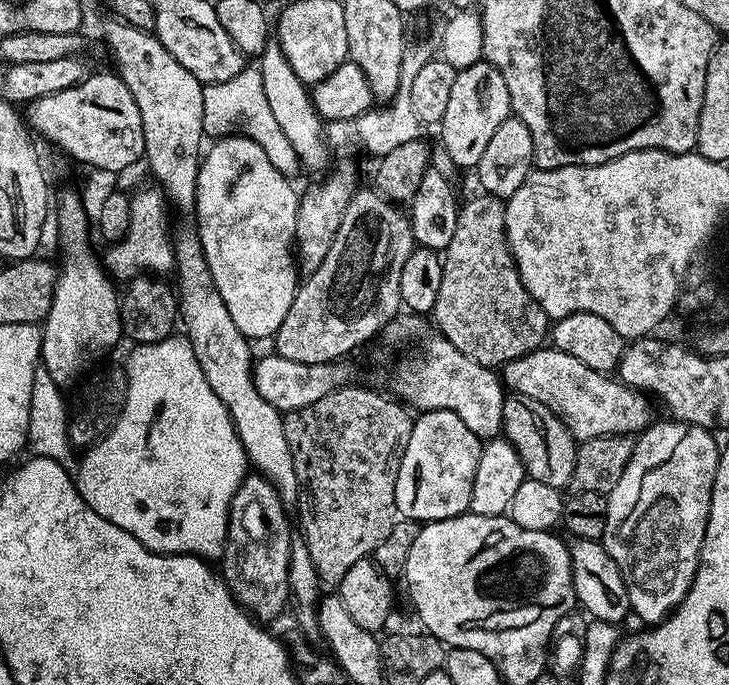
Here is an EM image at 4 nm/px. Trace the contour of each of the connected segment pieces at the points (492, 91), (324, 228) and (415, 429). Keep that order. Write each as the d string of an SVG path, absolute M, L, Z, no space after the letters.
M477 62L457 71L454 86L450 89L450 102L446 102L446 114L438 125L439 143L457 169L475 169L490 138L494 138L494 130L502 126L511 112L510 90L506 90L506 82L493 64Z
M350 165L341 168L333 167L323 177L321 184L316 184L308 193L300 196L298 218L296 219L295 255L298 257L298 268L301 273L311 274L322 266L326 254L330 254L330 246L334 242L334 234L338 234L338 226L342 222L342 214L346 214L346 206L350 198L358 190L356 172Z
M445 408L421 411L412 421L412 433L400 459L394 486L397 513L403 519L405 516L408 520L431 522L469 511L481 447L481 440L462 418L458 418L458 414Z

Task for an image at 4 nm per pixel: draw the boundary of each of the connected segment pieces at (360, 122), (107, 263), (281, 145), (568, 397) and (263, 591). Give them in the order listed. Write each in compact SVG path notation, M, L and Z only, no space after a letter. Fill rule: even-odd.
M438 22L432 28L418 30L412 27L405 35L403 44L401 77L398 78L398 92L386 105L369 109L362 115L352 119L330 120L325 123L324 137L329 147L340 154L350 154L356 148L364 148L374 158L390 153L403 143L421 139L424 125L421 123L414 109L414 100L411 91L414 90L414 80L426 62L435 59L439 53L441 38L445 34L445 23Z
M156 186L152 188L144 188L137 196L131 197L130 208L130 226L126 230L126 234L122 239L113 243L108 248L108 253L103 253L102 263L109 276L115 278L120 282L127 282L133 276L141 274L168 274L175 269L176 259L174 258L174 250L172 249L173 233L170 231L170 224L168 228L168 212L170 216L170 205L161 189Z
M246 66L242 71L230 78L229 81L205 85L203 90L203 130L207 137L223 138L231 135L238 124L244 124L245 135L258 142L265 150L270 162L279 173L289 178L301 171L297 151L282 132L271 113L270 102L262 85L262 76L257 67Z
M551 346L535 348L533 352L527 352L522 358L514 358L509 364L503 365L502 383L509 393L526 394L526 398L534 398L546 405L572 431L577 441L599 436L639 434L654 420L652 408L648 405L650 400L645 393L637 392L635 388L620 383L619 379L611 375L590 370L586 362L578 362L578 358L565 352L559 352L558 349Z
M259 474L245 475L228 511L228 539L224 542L222 579L245 611L259 623L271 624L289 605L289 550L294 533L288 526L286 505L278 490Z

